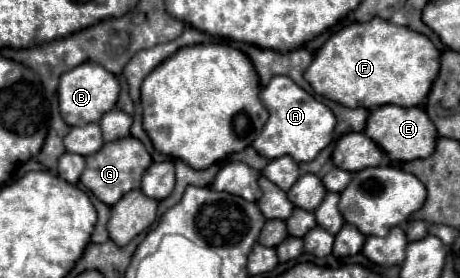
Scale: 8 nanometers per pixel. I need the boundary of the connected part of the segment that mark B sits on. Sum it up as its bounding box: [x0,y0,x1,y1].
[58,61,120,127]

